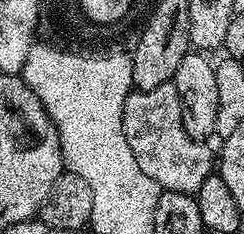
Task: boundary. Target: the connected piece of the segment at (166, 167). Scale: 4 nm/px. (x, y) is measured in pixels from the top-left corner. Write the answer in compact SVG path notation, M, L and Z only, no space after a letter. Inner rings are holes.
M172 82L159 84L159 88L150 90L137 90L125 97L123 104L123 136L127 144L131 144L131 156L135 156L135 164L151 180L155 180L162 191L183 192L196 195L199 184L207 180L209 174L215 170L215 154L205 147L204 141L189 138L181 123L181 97L177 94Z

